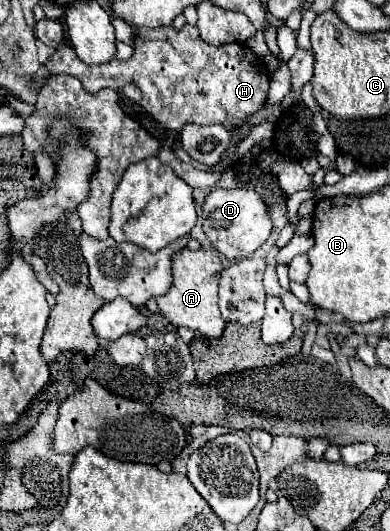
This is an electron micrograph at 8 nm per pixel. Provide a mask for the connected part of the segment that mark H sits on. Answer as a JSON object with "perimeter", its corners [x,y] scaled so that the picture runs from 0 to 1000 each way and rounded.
{"perimeter":[[[474,45],[464,56],[449,56],[444,49],[418,49],[418,53],[341,53],[346,60],[346,102],[336,105],[336,113],[285,113],[264,124],[218,124],[218,117],[208,117],[192,102],[192,94],[172,94],[172,90],[146,90],[136,98],[136,105],[115,117],[115,124],[126,128],[131,139],[182,139],[192,147],[203,147],[218,162],[218,169],[228,173],[254,173],[259,166],[287,166],[290,169],[305,169],[326,158],[326,154],[341,154],[362,166],[367,173],[367,188],[362,188],[362,200],[372,203],[372,211],[382,211],[403,230],[413,230],[423,241],[433,245],[464,245],[474,237],[474,230],[505,230],[505,234],[577,234],[582,241],[587,237],[603,237],[608,230],[623,230],[633,218],[644,218],[649,211],[659,211],[664,203],[674,203],[679,188],[685,188],[685,169],[690,169],[690,132],[685,132],[685,121],[674,113],[664,113],[644,90],[623,87],[623,83],[577,83],[577,87],[546,87],[546,83],[531,83],[526,75],[515,75],[515,64],[505,56],[505,49],[490,49],[490,45]]]}

